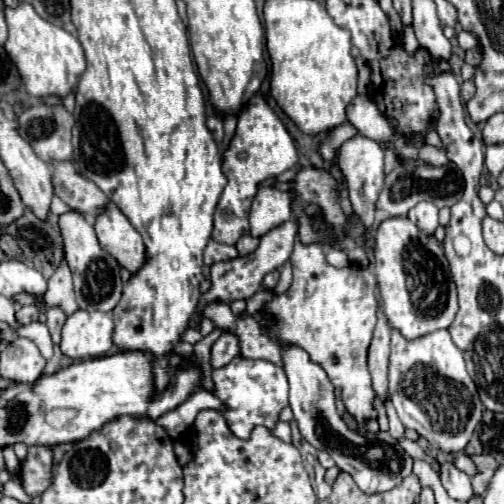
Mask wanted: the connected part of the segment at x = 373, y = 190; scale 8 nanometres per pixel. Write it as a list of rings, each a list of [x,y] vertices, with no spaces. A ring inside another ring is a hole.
[[[354,135],[352,139],[348,139],[340,151],[338,151],[338,165],[340,165],[340,171],[346,179],[346,185],[348,185],[348,193],[350,193],[350,201],[352,201],[352,209],[354,213],[360,217],[360,221],[372,229],[374,225],[374,213],[376,213],[376,201],[378,201],[378,195],[384,187],[384,149],[364,137],[364,135]]]

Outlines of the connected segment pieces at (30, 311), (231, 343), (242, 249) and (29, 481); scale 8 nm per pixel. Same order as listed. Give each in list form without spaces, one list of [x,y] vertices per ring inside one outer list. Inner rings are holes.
[[[26,305],[20,311],[16,311],[16,321],[18,321],[18,325],[28,325],[28,323],[36,321],[38,315],[40,315],[40,311],[34,305]]]
[[[224,331],[222,337],[212,347],[212,359],[210,359],[212,367],[218,369],[218,367],[228,365],[234,357],[238,357],[238,349],[240,349],[238,335],[230,333],[230,331]]]
[[[244,235],[244,237],[238,239],[236,249],[238,249],[240,255],[250,255],[250,253],[254,253],[254,249],[258,247],[258,243],[260,243],[260,239],[252,239],[250,235]]]
[[[48,445],[28,447],[26,459],[20,463],[20,483],[30,497],[40,497],[54,479],[54,451]]]

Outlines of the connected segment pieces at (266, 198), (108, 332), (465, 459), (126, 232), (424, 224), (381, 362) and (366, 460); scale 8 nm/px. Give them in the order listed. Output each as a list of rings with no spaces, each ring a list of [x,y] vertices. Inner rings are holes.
[[[264,187],[256,193],[250,209],[250,235],[262,237],[274,227],[292,219],[292,195],[274,187]]]
[[[78,309],[66,319],[60,349],[72,359],[104,357],[114,345],[112,331],[114,321],[110,313]]]
[[[459,453],[457,458],[454,460],[454,464],[458,469],[465,471],[468,475],[475,475],[477,473],[477,468],[473,461],[464,453]]]
[[[110,203],[108,211],[98,215],[94,229],[100,245],[106,251],[112,251],[118,263],[130,273],[136,273],[146,263],[146,247],[142,235],[132,227],[128,217],[116,205]]]
[[[418,203],[410,213],[408,213],[408,219],[414,221],[418,225],[418,229],[424,233],[424,235],[434,235],[436,227],[438,227],[438,207],[434,203]]]
[[[378,309],[378,323],[368,351],[368,367],[372,373],[372,385],[376,395],[388,401],[388,357],[390,357],[390,327],[384,323],[384,313]]]
[[[284,347],[282,355],[284,355],[284,371],[286,371],[286,377],[290,383],[290,407],[294,411],[294,419],[300,427],[302,437],[312,447],[328,451],[330,457],[336,461],[336,465],[342,471],[348,471],[354,477],[360,491],[364,491],[368,495],[382,493],[382,491],[388,491],[388,489],[400,485],[402,479],[412,473],[412,457],[400,447],[400,443],[394,441],[388,433],[378,433],[374,439],[370,439],[370,437],[364,439],[356,431],[350,431],[336,411],[334,387],[332,387],[328,375],[324,373],[324,369],[320,365],[312,363],[308,359],[308,355],[304,351],[300,351],[300,347]],[[376,443],[380,443],[380,449],[386,453],[386,461],[376,461],[376,459],[368,457],[370,449]]]

